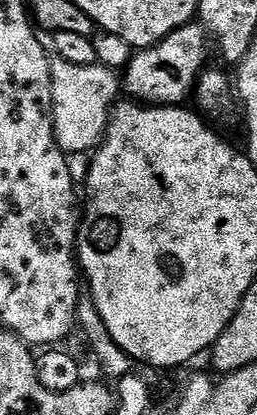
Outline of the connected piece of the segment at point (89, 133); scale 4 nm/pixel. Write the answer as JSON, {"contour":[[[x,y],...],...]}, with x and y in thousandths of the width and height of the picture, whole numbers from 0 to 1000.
{"contour":[[[210,135],[191,149],[206,193],[206,313],[230,354],[261,373],[374,361],[393,347],[440,255],[459,241],[463,186],[397,157],[296,157]]]}

